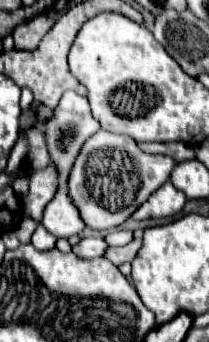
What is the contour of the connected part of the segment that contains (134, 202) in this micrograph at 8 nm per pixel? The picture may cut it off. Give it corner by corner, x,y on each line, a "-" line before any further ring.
100,129
94,133
78,153
68,179
68,191
82,221
96,231
122,225
132,213
170,179
176,161
166,155
150,155
138,149
136,141
128,135
118,135

